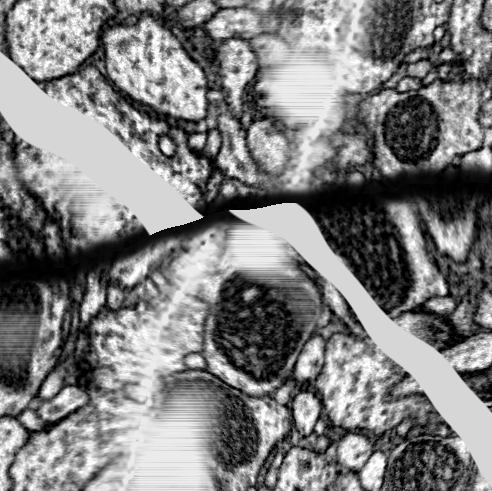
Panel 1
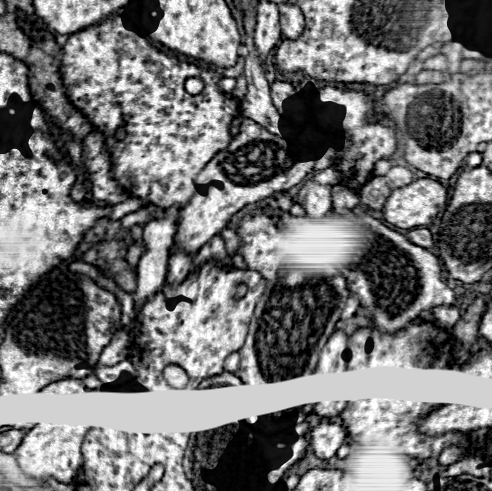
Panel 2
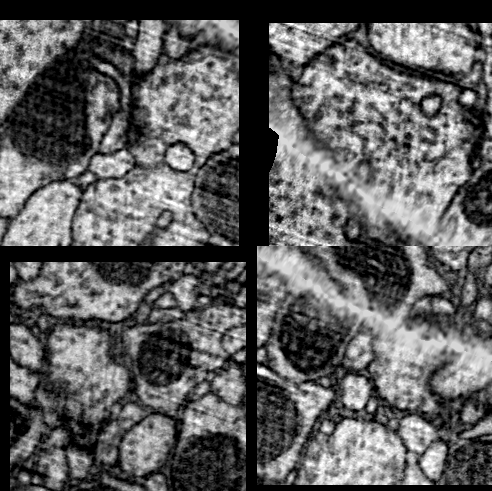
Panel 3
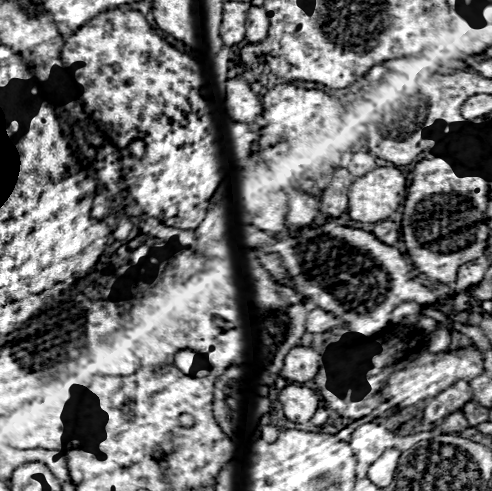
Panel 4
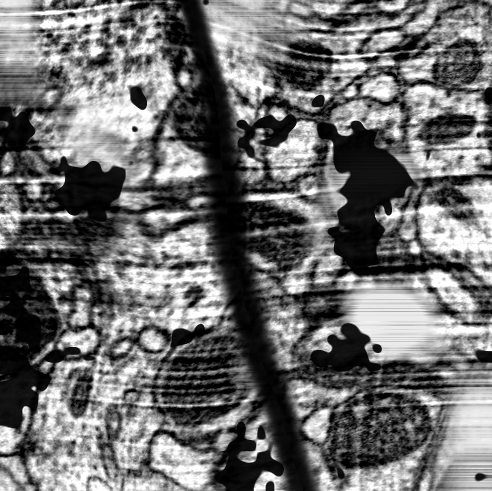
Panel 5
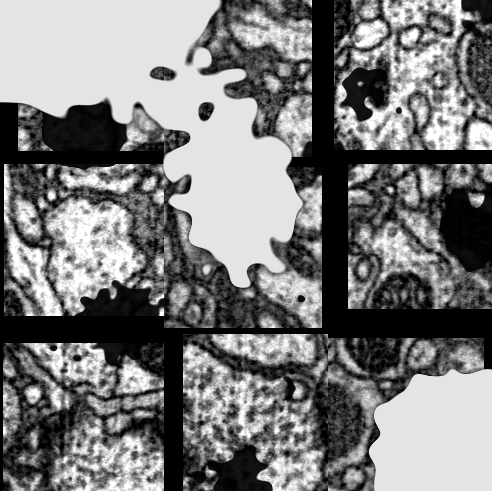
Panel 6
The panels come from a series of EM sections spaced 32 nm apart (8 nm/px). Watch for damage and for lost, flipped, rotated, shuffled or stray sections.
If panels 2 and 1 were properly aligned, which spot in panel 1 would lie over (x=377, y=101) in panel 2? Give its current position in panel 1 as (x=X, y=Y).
(x=359, y=108)

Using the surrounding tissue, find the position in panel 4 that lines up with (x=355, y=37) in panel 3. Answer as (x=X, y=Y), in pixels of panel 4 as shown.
(x=139, y=10)

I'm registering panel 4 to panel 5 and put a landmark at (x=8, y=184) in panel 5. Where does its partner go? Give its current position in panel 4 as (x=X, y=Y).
(x=98, y=224)

